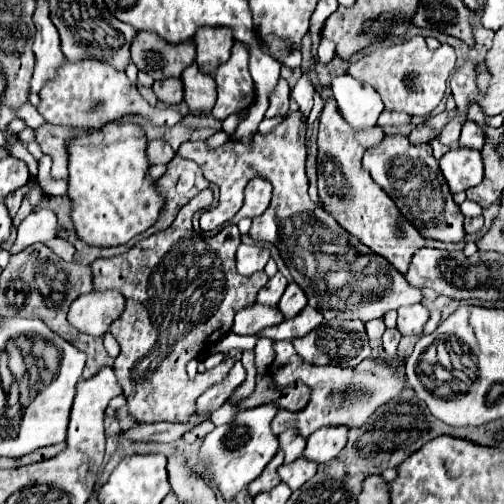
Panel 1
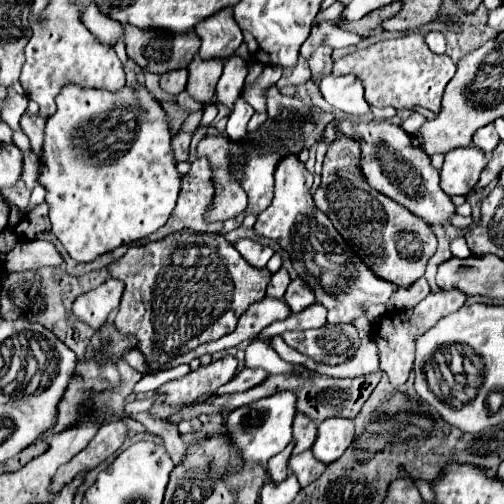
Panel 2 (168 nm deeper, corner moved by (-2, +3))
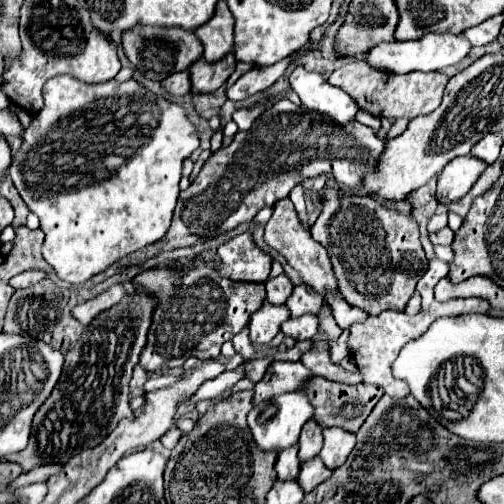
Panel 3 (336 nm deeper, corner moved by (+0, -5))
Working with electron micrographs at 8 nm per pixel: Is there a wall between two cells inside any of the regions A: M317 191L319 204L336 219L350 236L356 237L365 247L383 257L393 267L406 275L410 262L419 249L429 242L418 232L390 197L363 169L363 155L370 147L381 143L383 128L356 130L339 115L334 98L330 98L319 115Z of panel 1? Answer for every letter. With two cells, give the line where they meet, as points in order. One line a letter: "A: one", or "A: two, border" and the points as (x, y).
A: one

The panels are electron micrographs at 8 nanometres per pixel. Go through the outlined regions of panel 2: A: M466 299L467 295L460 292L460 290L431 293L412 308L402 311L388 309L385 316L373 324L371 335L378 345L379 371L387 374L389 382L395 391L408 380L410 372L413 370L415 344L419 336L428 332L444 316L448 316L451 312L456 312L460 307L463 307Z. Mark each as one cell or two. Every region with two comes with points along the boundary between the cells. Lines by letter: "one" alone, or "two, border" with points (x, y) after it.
A: one

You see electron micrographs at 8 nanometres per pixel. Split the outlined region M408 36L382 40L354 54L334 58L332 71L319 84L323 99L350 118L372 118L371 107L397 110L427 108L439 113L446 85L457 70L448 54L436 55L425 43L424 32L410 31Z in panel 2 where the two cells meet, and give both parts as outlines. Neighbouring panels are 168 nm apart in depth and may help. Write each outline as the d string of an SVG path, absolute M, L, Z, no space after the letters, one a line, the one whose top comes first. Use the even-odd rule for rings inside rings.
M410 31L408 36L382 40L354 54L334 58L331 73L337 77L352 74L364 85L370 107L393 107L397 110L427 108L439 113L446 85L457 70L457 63L448 54L436 55L425 43L424 32Z
M352 74L335 77L326 75L319 84L323 99L336 110L349 114L350 118L372 118L371 107L366 101L364 85Z

